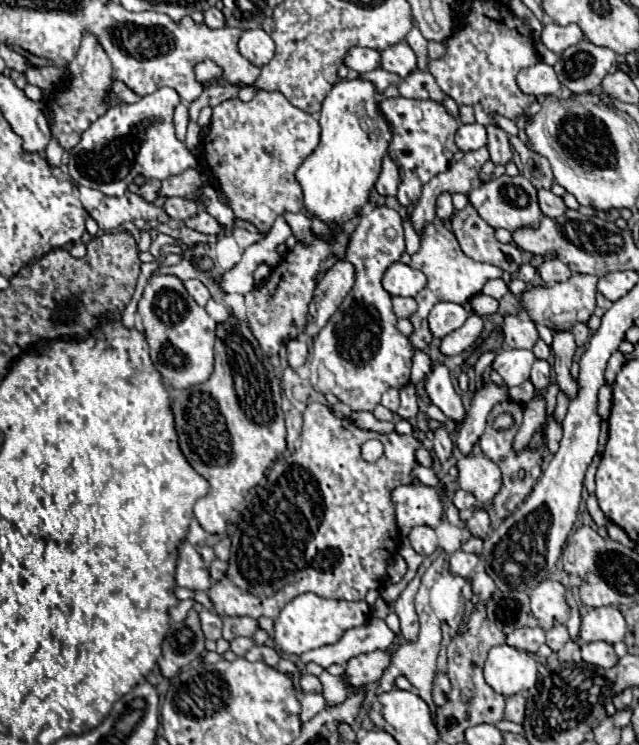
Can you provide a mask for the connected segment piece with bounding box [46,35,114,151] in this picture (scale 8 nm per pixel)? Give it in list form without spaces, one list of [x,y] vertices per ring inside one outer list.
[[[84,35],[80,51],[66,65],[66,71],[68,71],[68,83],[60,91],[56,91],[54,99],[50,99],[46,103],[46,107],[48,107],[50,131],[52,131],[54,139],[58,141],[58,145],[64,151],[72,151],[78,145],[82,131],[86,131],[86,127],[90,127],[90,123],[94,123],[100,115],[104,115],[108,111],[108,107],[110,107],[108,95],[110,95],[114,77],[112,77],[112,63],[110,63],[108,55],[104,53],[104,49],[96,43],[96,37],[92,37],[92,35]]]

